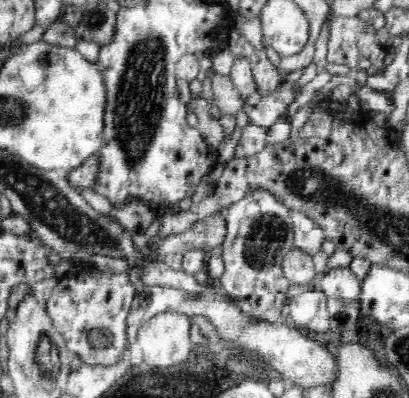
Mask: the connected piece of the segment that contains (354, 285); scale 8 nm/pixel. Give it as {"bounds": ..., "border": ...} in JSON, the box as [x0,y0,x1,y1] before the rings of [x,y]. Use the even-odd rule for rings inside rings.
{"bounds":[318,268,361,302],"border":[[[332,268],[321,279],[318,288],[324,292],[327,297],[334,296],[343,300],[357,302],[361,295],[361,284],[358,277],[350,270],[345,268]]]}

